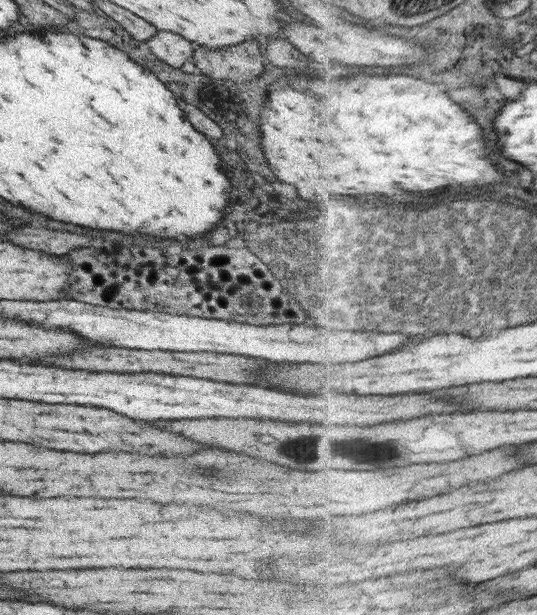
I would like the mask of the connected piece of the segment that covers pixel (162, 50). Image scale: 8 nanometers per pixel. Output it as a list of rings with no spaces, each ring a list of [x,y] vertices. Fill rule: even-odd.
[[[159,30],[146,41],[149,49],[164,63],[180,68],[188,57],[193,56],[196,46],[179,34]]]

